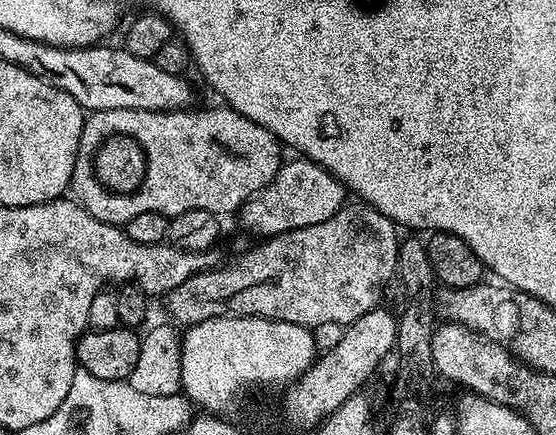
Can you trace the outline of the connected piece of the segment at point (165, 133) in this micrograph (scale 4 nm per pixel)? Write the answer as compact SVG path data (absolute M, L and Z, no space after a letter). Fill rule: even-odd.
M219 106L220 108L204 108L201 112L197 110L181 110L178 112L147 112L146 110L106 110L105 112L93 112L85 119L82 138L78 142L78 154L72 171L72 183L70 192L73 197L82 205L94 218L98 218L107 224L117 226L127 225L134 214L146 214L157 212L169 218L182 214L186 210L206 210L217 214L224 212L235 213L245 202L262 191L267 184L280 172L282 157L282 145L276 135L262 126L258 126L250 118L238 114L233 108Z

